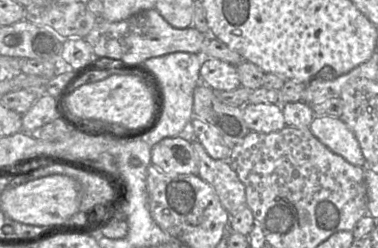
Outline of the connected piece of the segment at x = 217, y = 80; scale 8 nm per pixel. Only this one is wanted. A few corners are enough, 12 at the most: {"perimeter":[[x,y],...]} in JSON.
{"perimeter":[[203,59],[200,78],[213,90],[241,86],[236,66]]}

